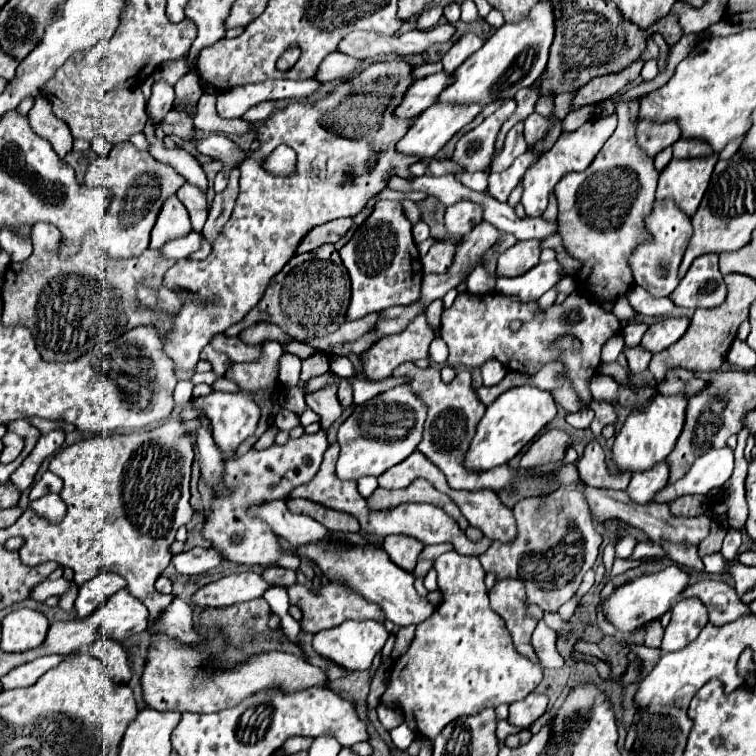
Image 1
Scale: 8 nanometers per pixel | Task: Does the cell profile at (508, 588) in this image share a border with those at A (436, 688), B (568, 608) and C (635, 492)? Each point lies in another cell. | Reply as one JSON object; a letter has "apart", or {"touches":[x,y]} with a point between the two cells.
{"A":{"touches":[509,632]},"B":"apart","C":"apart"}

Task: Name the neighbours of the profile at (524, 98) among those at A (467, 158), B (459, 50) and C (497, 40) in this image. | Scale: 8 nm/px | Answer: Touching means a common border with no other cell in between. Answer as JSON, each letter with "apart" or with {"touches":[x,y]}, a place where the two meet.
{"A":{"touches":[505,122]},"B":"apart","C":{"touches":[526,86]}}

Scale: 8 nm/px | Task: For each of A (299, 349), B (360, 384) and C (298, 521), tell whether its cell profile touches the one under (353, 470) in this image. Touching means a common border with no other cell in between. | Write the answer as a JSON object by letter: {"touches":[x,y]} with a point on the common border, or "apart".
{"A":"apart","B":{"touches":[380,394]},"C":"apart"}

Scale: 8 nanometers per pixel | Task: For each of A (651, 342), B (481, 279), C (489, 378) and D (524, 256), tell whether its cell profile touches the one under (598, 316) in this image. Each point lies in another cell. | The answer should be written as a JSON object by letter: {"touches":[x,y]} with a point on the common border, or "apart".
{"A":"apart","B":{"touches":[480,294]},"C":{"touches":[496,360]},"D":"apart"}

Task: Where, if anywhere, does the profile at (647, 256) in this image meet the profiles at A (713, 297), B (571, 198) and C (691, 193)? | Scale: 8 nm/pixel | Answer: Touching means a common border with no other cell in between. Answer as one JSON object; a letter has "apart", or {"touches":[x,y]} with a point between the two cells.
{"A":{"touches":[676,286]},"B":{"touches":[642,243]},"C":{"touches":[675,205]}}

